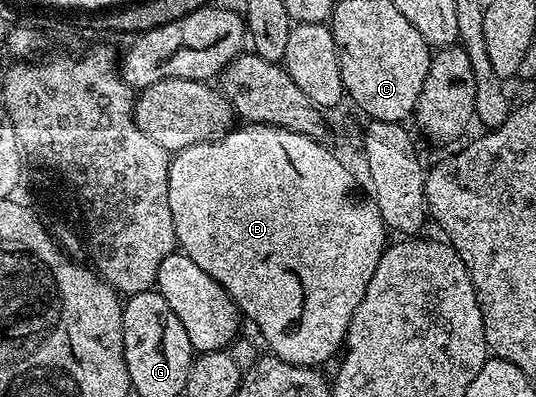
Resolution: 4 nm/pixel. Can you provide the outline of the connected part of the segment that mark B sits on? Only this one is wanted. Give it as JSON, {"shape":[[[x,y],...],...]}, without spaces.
{"shape":[[[244,124],[233,128],[223,138],[215,142],[194,144],[185,150],[175,151],[168,164],[168,195],[170,196],[170,216],[174,216],[174,232],[179,249],[206,272],[206,276],[214,279],[236,302],[241,315],[248,318],[260,329],[264,337],[263,345],[269,346],[275,357],[286,360],[295,366],[320,368],[327,358],[335,359],[338,351],[345,345],[350,320],[354,312],[358,312],[358,304],[362,304],[362,296],[366,296],[366,287],[370,284],[370,276],[374,276],[374,268],[378,268],[378,260],[384,255],[386,245],[386,227],[378,212],[375,201],[367,193],[356,187],[356,178],[336,159],[332,150],[327,150],[323,141],[302,136],[298,132],[290,132],[277,126],[257,126]]]}

